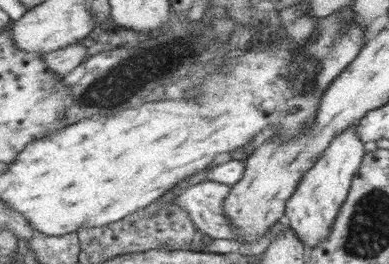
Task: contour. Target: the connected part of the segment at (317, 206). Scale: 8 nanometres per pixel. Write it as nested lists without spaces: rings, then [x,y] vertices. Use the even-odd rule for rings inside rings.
[[[352,126],[337,133],[322,156],[303,173],[298,187],[286,203],[283,220],[306,248],[318,247],[318,243],[322,243],[330,235],[330,225],[334,223],[340,204],[346,199],[352,173],[360,165],[360,159],[362,143],[355,132],[355,127]]]

